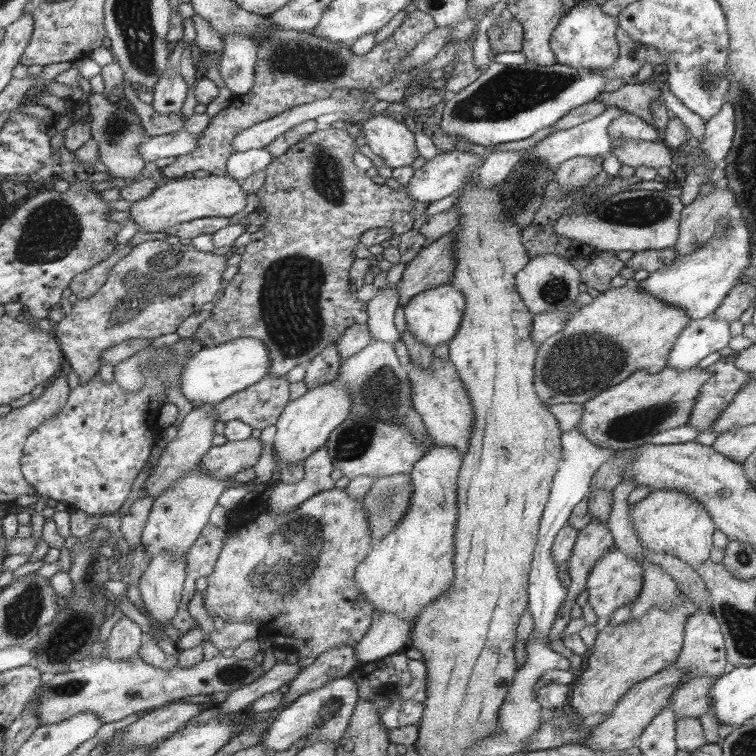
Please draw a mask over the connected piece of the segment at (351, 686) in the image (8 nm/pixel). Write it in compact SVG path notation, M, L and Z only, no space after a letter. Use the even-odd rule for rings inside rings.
M350 674L327 682L324 686L303 694L282 709L261 734L260 743L274 753L291 750L296 741L307 740L307 746L321 740L338 742L347 732L355 706L359 702L357 684Z

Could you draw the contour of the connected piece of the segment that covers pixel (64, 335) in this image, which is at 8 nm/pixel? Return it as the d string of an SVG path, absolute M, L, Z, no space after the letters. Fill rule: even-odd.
M148 240L137 244L127 252L117 263L116 266L112 268L106 283L98 290L97 294L92 295L88 299L78 299L72 306L72 312L66 315L63 320L54 324L54 336L60 342L60 347L63 348L64 355L67 356L69 363L69 369L74 371L80 378L79 382L88 382L91 377L97 374L100 368L101 353L102 351L108 350L113 346L131 340L131 339L155 339L170 333L176 333L178 327L181 323L186 320L189 316L194 313L200 313L204 310L204 304L212 302L218 292L222 290L222 272L226 270L226 258L224 256L216 256L213 252L198 252L192 244L190 245L178 245L178 244L168 244L163 240Z

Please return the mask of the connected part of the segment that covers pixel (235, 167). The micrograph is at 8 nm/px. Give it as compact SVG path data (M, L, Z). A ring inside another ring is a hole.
M267 147L235 151L227 160L227 173L238 182L246 180L252 173L264 170L274 160Z

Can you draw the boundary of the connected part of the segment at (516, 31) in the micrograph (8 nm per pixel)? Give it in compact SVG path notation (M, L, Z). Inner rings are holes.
M517 17L511 20L500 18L486 34L494 52L518 52L523 49L523 24Z

